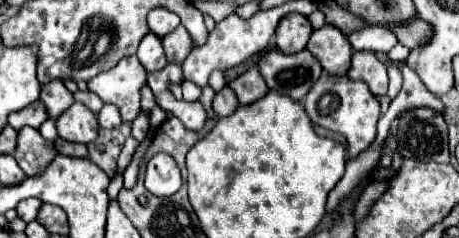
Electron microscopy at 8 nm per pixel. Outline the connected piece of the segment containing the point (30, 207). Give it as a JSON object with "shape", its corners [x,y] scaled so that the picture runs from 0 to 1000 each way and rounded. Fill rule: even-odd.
{"shape":[[[54,832],[37,857],[37,891],[41,891],[41,916],[54,924],[54,933],[72,933],[89,882],[94,849],[85,832]]]}

